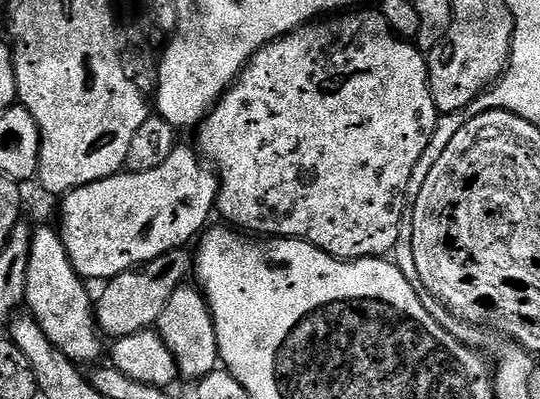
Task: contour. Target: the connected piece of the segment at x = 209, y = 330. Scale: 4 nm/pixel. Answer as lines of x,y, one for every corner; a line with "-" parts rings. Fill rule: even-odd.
190,283
176,287
176,291
172,291
172,299
168,299
168,307
164,307
160,315
156,328
164,343
168,343
168,351
172,351
178,364
179,374
183,378
201,379
219,368
216,327
210,304
206,302
206,295
201,289

